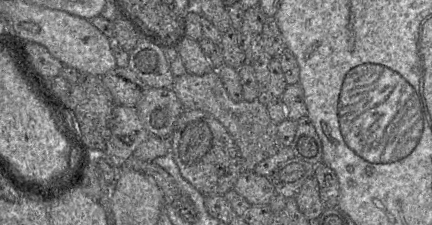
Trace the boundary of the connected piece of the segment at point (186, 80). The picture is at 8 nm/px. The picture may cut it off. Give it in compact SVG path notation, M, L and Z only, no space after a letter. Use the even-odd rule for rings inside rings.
M218 70L203 75L185 73L175 77L172 90L184 109L196 109L212 115L229 132L240 150L243 171L254 171L263 160L275 155L281 148L277 124L271 119L267 105L259 100L236 102L232 100L219 76Z

